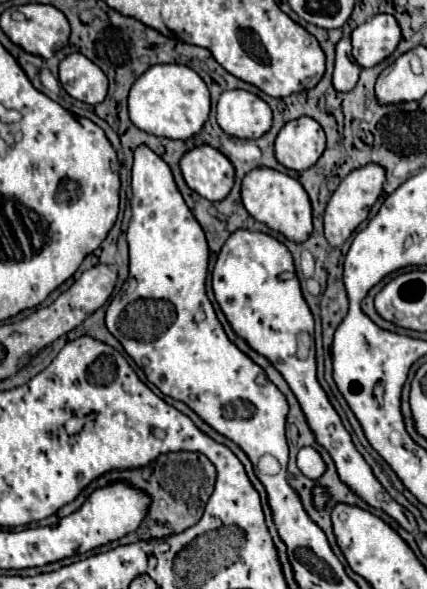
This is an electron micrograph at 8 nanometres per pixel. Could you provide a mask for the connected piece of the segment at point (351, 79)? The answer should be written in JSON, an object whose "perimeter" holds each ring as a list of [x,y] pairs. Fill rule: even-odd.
{"perimeter":[[[350,37],[340,39],[340,43],[336,45],[336,67],[334,67],[334,75],[332,75],[336,91],[352,91],[354,85],[358,83],[360,71],[362,71],[362,67],[352,57]]]}

